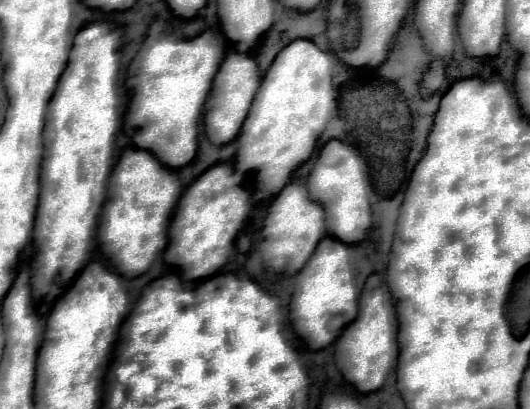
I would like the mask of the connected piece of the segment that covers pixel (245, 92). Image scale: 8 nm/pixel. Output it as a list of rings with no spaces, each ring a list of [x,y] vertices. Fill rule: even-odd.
[[[230,49],[224,63],[220,65],[220,71],[214,77],[210,95],[206,99],[206,111],[204,111],[204,129],[206,137],[214,145],[226,145],[242,129],[242,121],[246,121],[246,113],[250,111],[250,101],[254,101],[254,93],[258,91],[262,77],[258,73],[258,63],[252,53]]]

